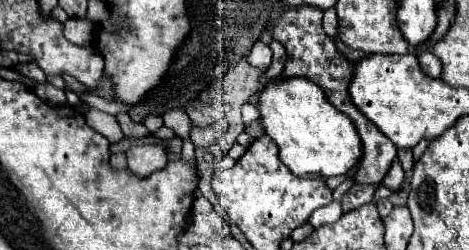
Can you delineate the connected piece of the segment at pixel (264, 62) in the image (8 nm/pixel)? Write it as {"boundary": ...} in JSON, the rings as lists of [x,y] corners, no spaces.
{"boundary":[[[258,40],[248,54],[248,64],[252,68],[268,68],[270,66],[270,48]]]}

